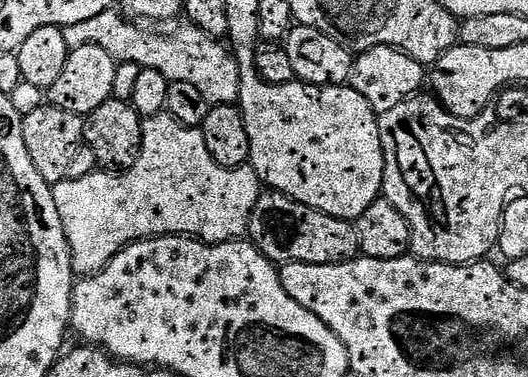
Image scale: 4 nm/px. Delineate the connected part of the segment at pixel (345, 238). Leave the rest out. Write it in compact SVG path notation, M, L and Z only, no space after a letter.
M277 192L259 198L252 219L252 242L275 264L299 262L327 266L350 262L360 254L358 231L347 219L328 216Z

